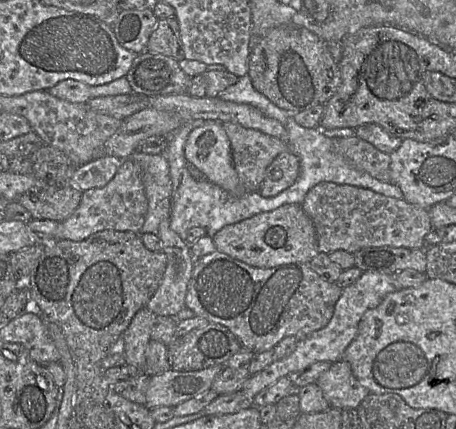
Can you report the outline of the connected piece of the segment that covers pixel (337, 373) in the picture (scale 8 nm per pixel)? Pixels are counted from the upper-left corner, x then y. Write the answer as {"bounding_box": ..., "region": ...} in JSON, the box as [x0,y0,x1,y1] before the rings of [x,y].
{"bounding_box":[315,361,369,410],"region":[[[347,361],[332,363],[330,369],[324,372],[315,383],[321,388],[324,398],[330,407],[339,410],[356,409],[369,394],[354,376]]]}

